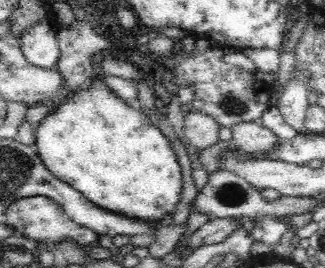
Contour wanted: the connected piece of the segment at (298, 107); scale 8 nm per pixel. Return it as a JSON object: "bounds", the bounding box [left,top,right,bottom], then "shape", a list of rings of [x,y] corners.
{"bounds":[277,74,308,136],"shape":[[[300,74],[298,78],[290,76],[290,83],[287,83],[279,98],[277,107],[283,116],[286,124],[296,130],[297,134],[306,136],[308,130],[304,125],[306,108],[308,108],[308,93],[305,91],[305,75]]]}

